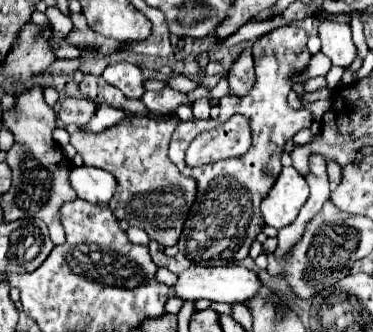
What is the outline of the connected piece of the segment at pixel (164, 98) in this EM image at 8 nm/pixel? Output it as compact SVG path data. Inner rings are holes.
M163 88L163 90L159 90L159 92L145 92L145 96L143 96L141 100L145 102L145 106L147 106L153 114L157 114L157 112L161 112L161 114L175 112L181 102L191 104L185 94L175 92L175 90L171 90L171 88Z

